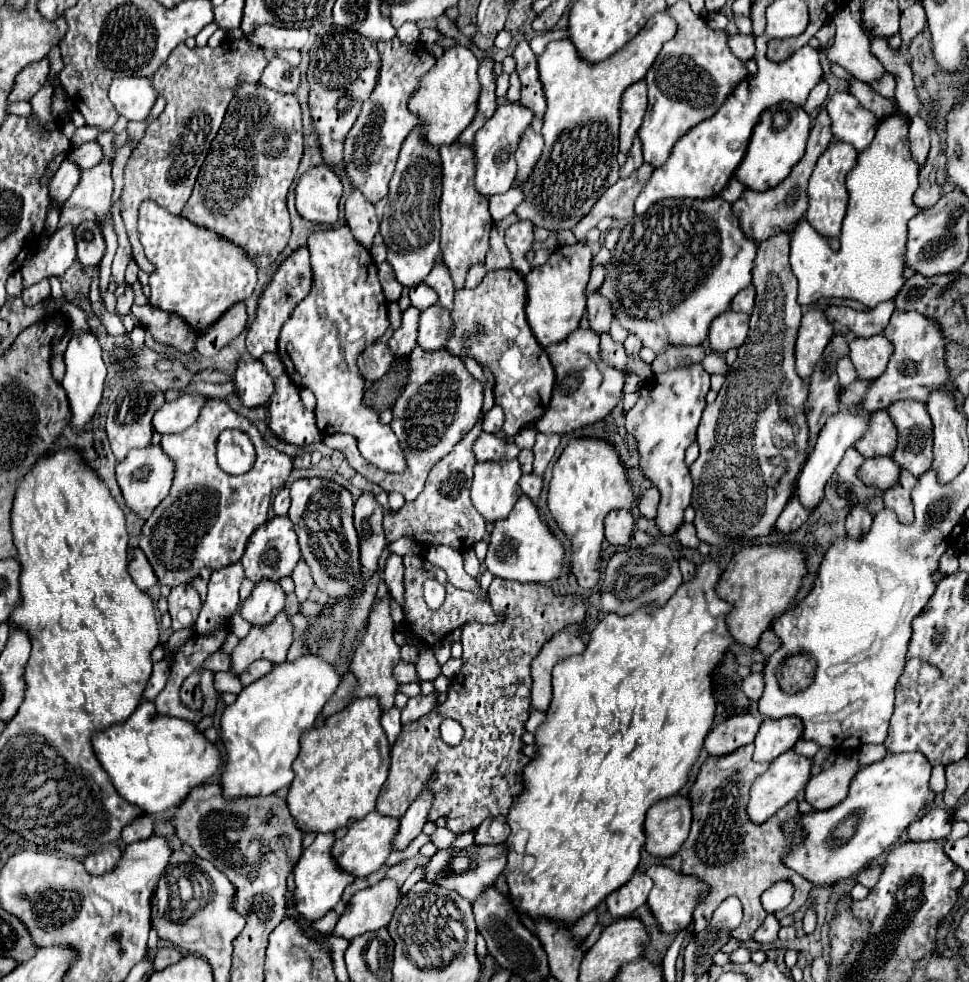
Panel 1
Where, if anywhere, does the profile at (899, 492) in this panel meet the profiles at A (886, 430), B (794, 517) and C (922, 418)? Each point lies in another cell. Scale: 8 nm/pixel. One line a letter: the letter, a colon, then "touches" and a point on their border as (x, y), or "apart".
A: apart
B: apart
C: touches (909, 472)

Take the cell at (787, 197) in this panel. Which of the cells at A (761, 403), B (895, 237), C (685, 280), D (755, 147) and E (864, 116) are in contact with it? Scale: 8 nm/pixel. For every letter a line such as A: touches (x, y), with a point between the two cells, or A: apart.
A: touches (772, 236)
B: touches (797, 223)
C: touches (739, 226)
D: touches (790, 170)
E: touches (829, 124)

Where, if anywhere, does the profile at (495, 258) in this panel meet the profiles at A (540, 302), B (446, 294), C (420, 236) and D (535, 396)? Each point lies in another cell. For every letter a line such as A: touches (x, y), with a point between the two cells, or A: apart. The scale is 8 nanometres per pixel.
A: apart
B: apart
C: apart
D: touches (499, 267)

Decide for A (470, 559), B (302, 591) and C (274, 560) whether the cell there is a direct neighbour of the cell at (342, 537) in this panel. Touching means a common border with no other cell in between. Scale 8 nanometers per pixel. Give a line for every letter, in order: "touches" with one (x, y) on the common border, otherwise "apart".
A: apart
B: touches (309, 570)
C: touches (295, 534)

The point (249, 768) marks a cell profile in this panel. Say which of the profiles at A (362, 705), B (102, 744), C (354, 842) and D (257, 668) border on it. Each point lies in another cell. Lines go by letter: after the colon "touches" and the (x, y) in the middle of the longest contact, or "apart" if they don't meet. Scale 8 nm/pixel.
A: touches (298, 752)
B: touches (222, 764)
C: apart
D: touches (261, 677)

